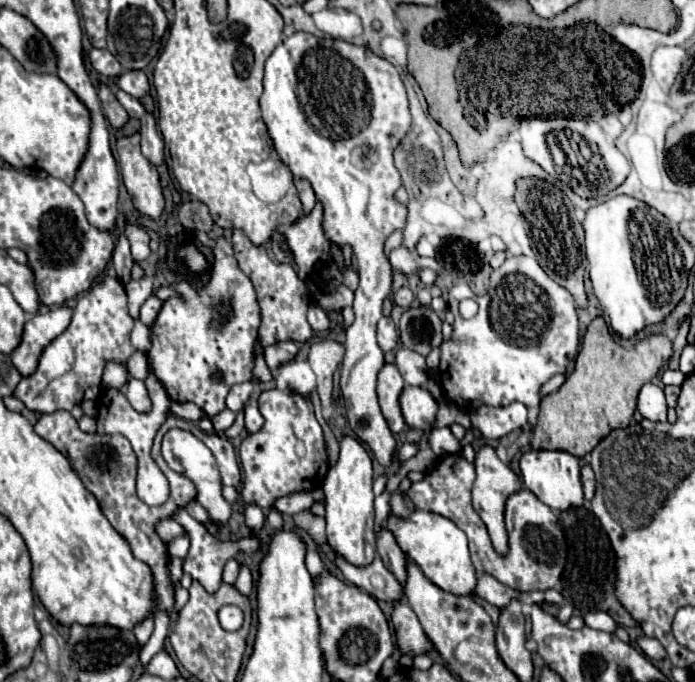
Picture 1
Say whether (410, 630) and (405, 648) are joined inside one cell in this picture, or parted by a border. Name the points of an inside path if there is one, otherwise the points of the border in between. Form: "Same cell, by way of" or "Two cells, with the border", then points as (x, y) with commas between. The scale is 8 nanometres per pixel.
Same cell, by way of (406, 639)

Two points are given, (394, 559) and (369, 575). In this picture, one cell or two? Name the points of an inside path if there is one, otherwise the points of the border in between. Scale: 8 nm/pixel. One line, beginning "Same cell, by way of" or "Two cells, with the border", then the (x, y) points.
Two cells, with the border (378, 556), (384, 561), (384, 564), (388, 567), (388, 570), (390, 570), (390, 572), (394, 574), (394, 576), (403, 585)

